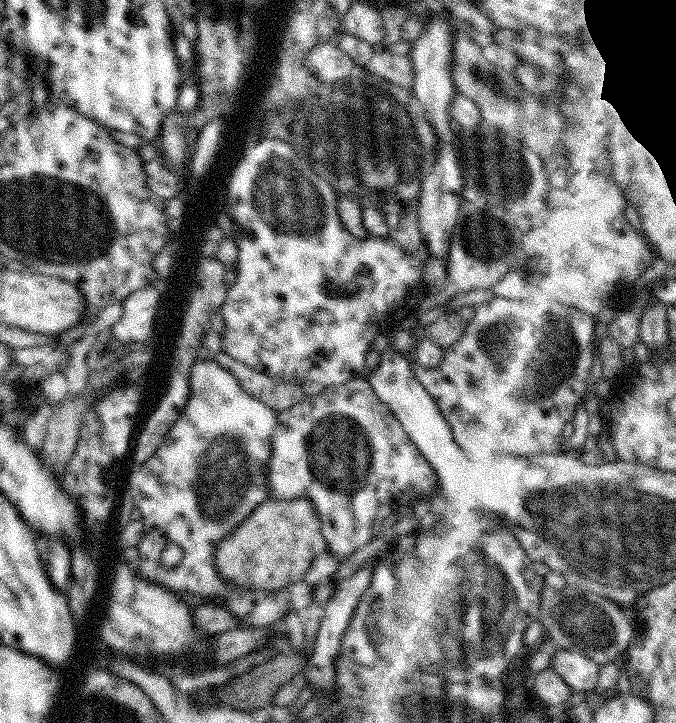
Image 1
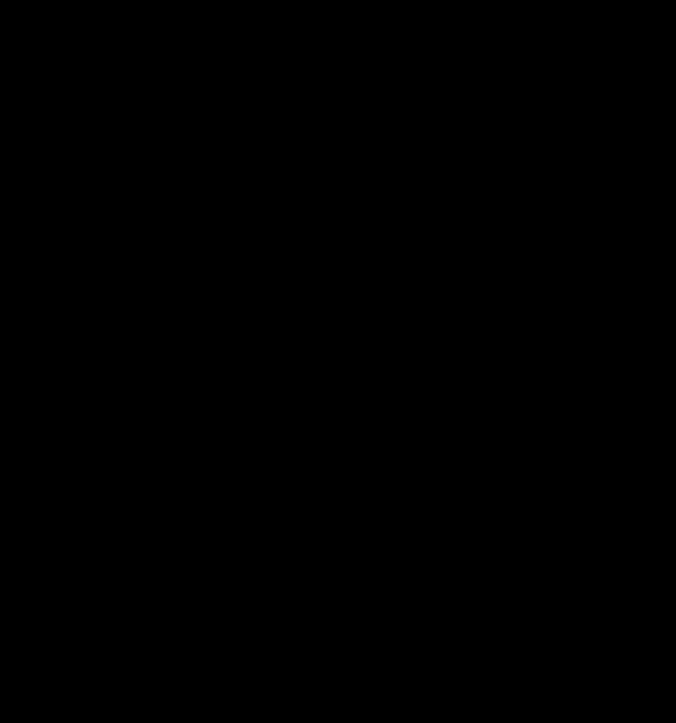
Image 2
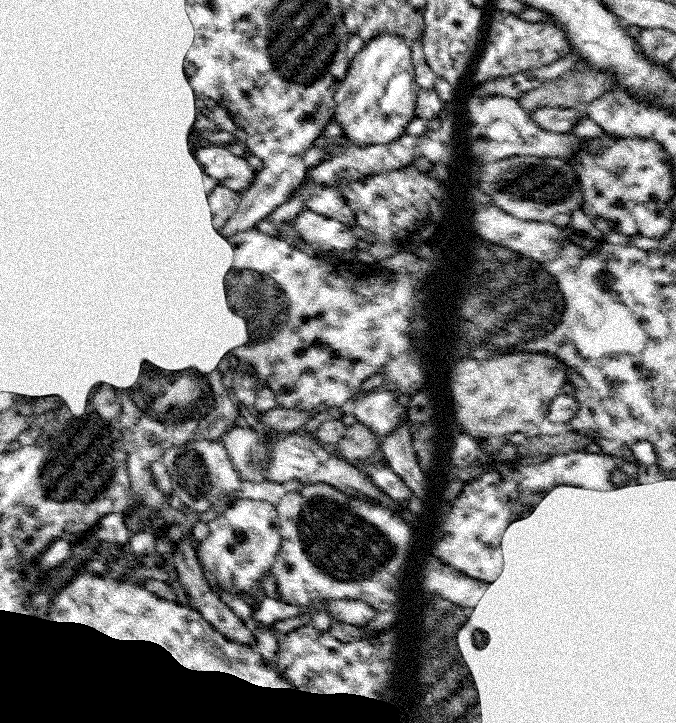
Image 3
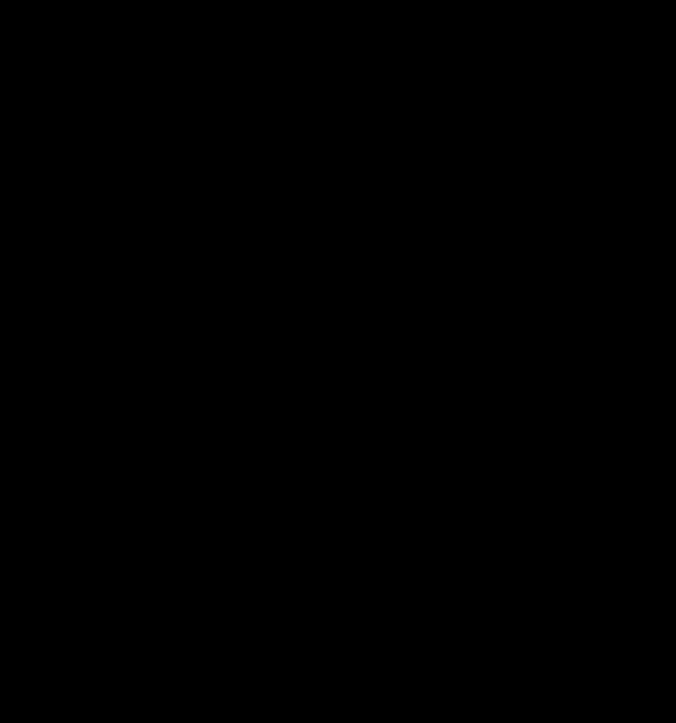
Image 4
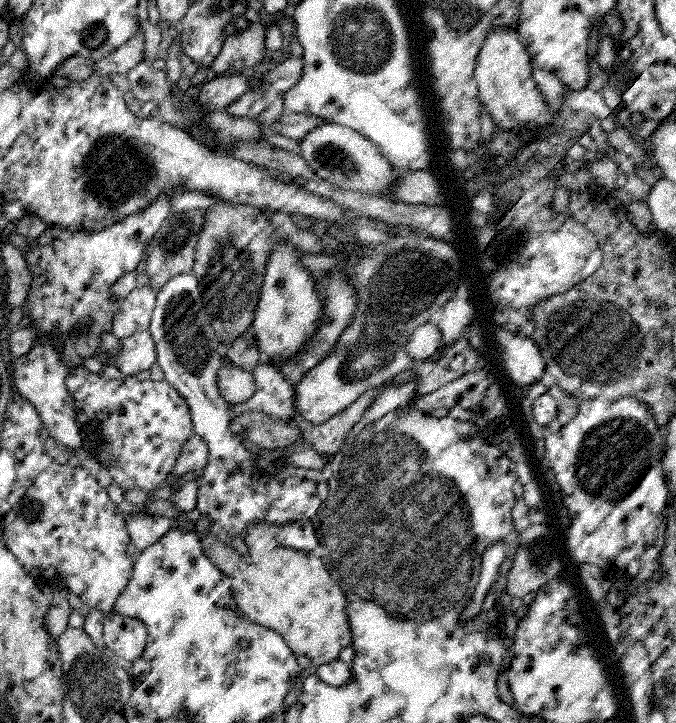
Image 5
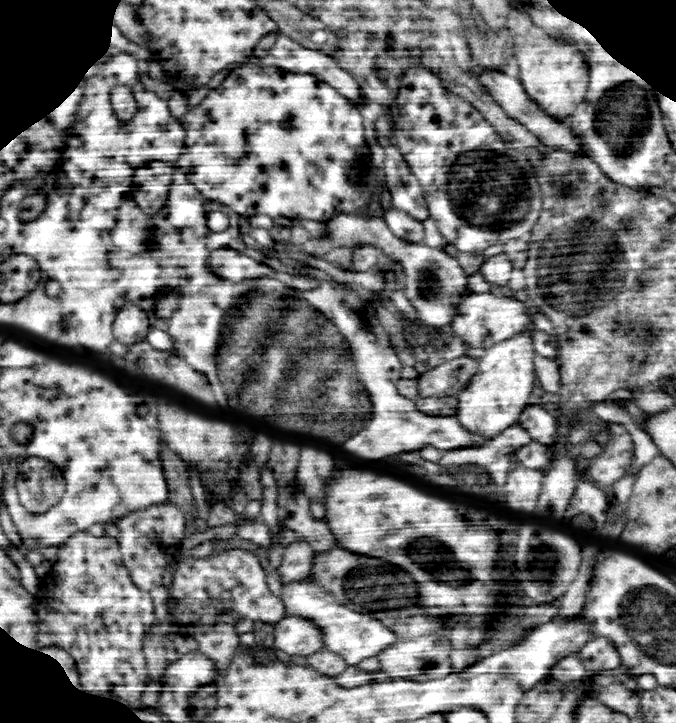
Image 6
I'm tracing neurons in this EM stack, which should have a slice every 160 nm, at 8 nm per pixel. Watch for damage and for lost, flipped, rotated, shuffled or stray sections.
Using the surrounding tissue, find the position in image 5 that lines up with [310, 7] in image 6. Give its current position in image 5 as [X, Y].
[650, 708]

